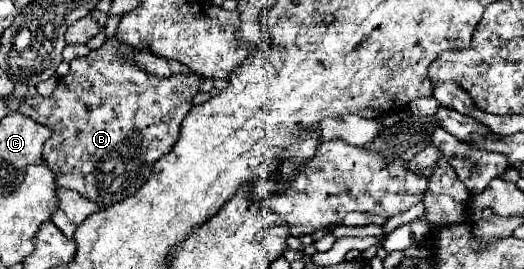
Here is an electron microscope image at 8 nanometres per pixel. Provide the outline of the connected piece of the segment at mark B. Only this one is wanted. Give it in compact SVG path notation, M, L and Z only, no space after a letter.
M115 36L109 37L103 46L99 47L99 49L95 49L95 51L91 51L87 57L73 59L69 73L67 73L63 79L59 79L57 89L53 91L51 97L41 97L41 95L37 95L37 97L27 99L27 101L19 107L19 113L23 113L25 117L35 119L35 121L47 125L47 127L53 131L51 139L45 143L43 159L45 159L45 163L53 169L53 173L57 175L57 185L59 185L59 187L65 187L65 189L75 189L75 191L79 191L83 197L87 197L87 199L91 199L91 201L95 201L95 203L99 203L99 205L113 205L113 203L123 201L125 197L133 195L133 193L149 179L155 161L161 159L163 155L167 155L167 153L173 149L173 145L177 143L179 131L181 131L181 121L187 117L189 109L193 107L191 99L199 93L199 85L201 85L201 77L199 77L199 75L168 78L149 77L145 71L141 71L141 69L135 67L133 63L123 61L123 59L117 57L117 47L119 47L119 45L121 45L121 42Z

